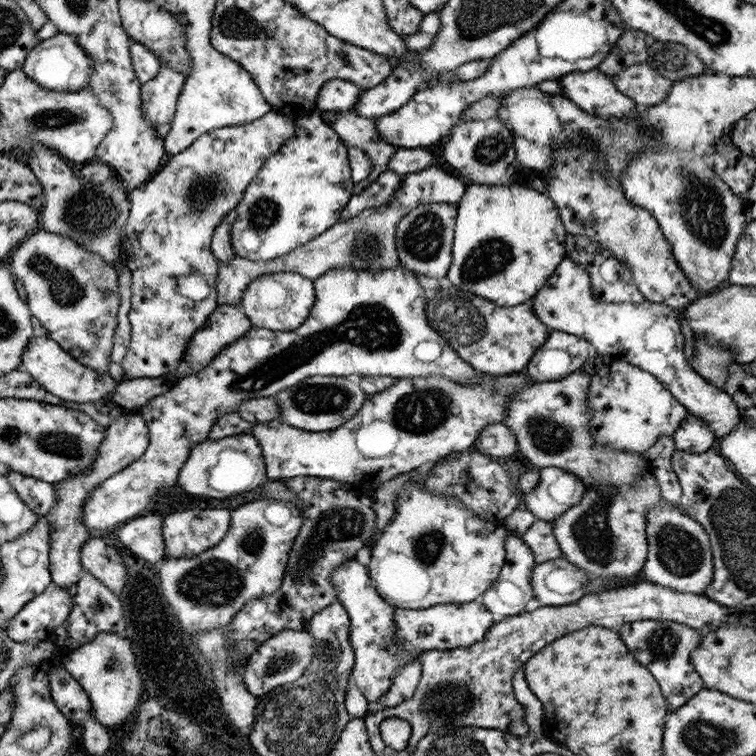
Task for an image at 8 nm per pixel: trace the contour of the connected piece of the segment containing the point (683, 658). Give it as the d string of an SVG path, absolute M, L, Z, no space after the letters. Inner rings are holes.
M645 619L624 622L616 631L635 661L653 676L670 710L679 709L689 698L705 689L705 684L688 660L701 638L696 629L671 620Z

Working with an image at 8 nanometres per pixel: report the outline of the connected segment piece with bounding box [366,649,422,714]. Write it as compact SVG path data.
M419 649L416 651L418 656L399 668L385 696L382 696L377 702L368 704L366 714L379 712L385 708L393 708L412 698L421 677L421 665L418 658L422 651Z

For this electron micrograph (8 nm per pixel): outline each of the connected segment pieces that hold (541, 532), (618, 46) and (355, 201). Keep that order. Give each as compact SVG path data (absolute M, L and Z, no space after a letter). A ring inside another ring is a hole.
M537 519L520 537L530 548L536 563L561 557L559 545L552 533L552 526L548 522Z
M626 29L614 42L603 60L596 66L599 72L611 77L625 67L643 63L648 50L653 46L654 38L640 30Z
M391 171L377 172L369 179L369 186L363 187L359 194L353 194L349 202L345 204L340 219L351 219L361 210L373 208L374 206L385 205L393 197L393 192L399 187L401 182L397 174Z

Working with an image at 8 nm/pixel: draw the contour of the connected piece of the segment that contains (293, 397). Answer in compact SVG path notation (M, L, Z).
M311 376L278 392L273 398L279 411L277 420L293 428L321 432L333 430L347 422L363 406L366 394L353 377Z

